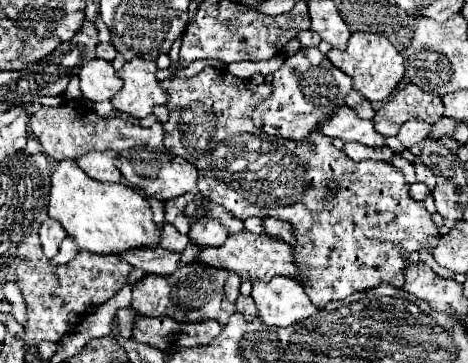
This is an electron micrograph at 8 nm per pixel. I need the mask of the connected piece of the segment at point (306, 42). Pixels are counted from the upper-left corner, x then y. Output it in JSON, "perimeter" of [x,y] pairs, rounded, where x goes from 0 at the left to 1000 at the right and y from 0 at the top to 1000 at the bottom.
{"perimeter":[[[643,83],[643,88],[635,94],[635,105],[639,105],[639,116],[643,116],[643,127],[647,127],[647,132],[660,132],[660,127],[682,127],[682,116],[686,116],[682,94],[669,94],[665,83]]]}

